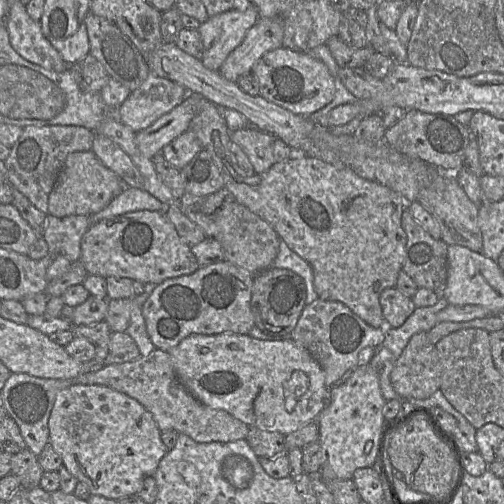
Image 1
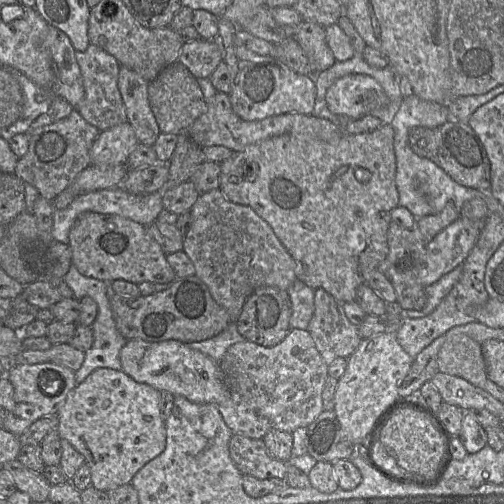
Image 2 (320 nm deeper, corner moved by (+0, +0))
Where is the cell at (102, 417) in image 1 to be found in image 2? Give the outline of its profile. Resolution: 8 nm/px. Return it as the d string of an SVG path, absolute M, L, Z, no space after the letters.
M99 368L77 384L58 410L57 431L83 455L91 472L91 485L100 491L109 491L129 484L133 476L166 447L165 421L160 414L160 391L150 385L134 381L122 370Z

